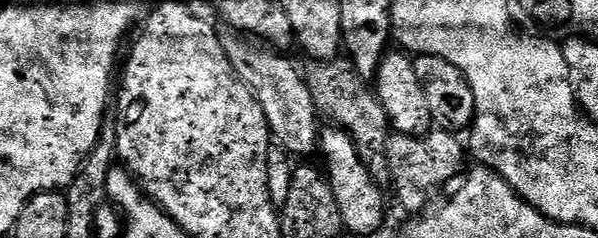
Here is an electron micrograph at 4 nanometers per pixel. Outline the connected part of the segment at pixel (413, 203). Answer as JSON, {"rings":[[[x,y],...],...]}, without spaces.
{"rings":[[[438,127],[432,128],[431,132],[423,137],[395,133],[387,138],[385,160],[391,164],[391,181],[395,184],[395,197],[405,212],[415,213],[411,215],[422,214],[426,210],[423,208],[427,205],[427,193],[449,184],[455,176],[458,178],[464,172],[465,145],[459,140],[456,134],[448,133],[446,129]]]}

